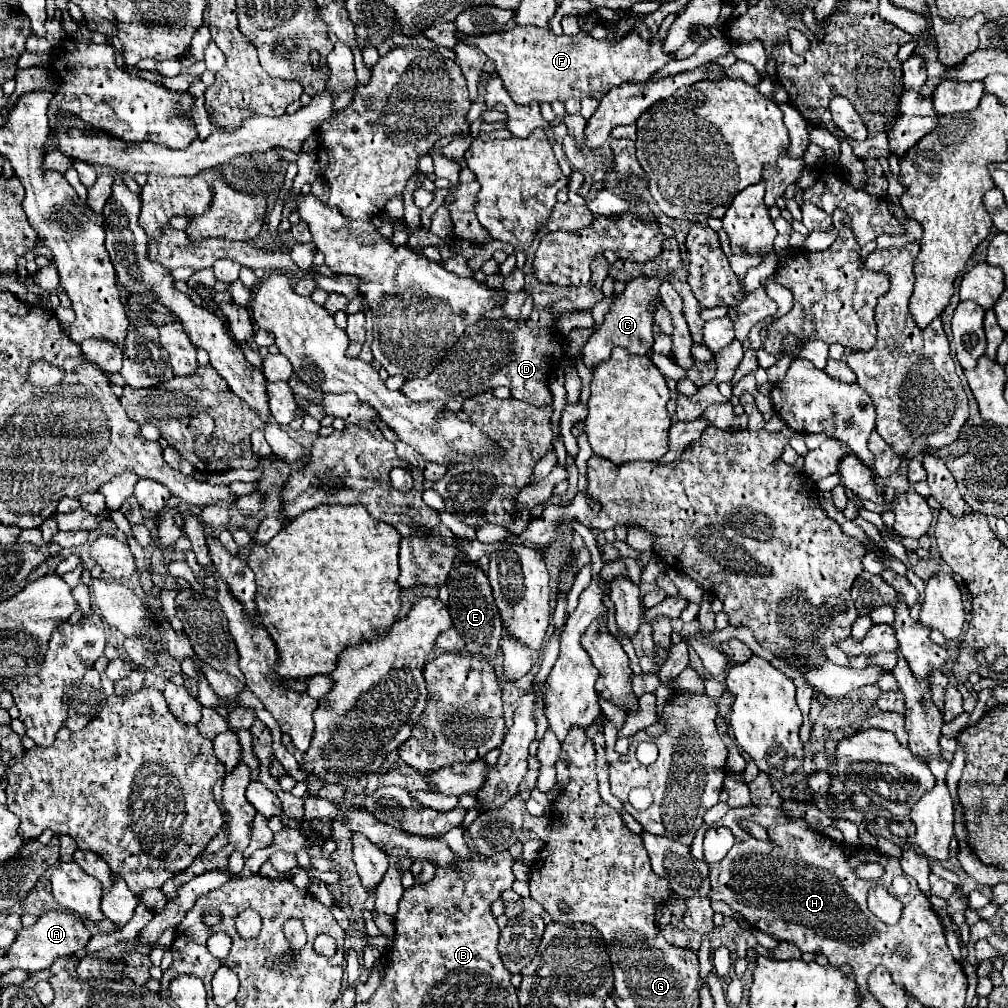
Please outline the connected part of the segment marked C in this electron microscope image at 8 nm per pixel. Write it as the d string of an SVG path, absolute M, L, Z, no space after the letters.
M644 276L626 284L626 290L610 306L610 312L606 314L604 324L598 330L594 330L594 334L590 334L590 338L582 350L582 362L586 364L586 368L594 370L600 362L608 360L612 348L616 348L616 346L628 348L634 354L642 354L642 356L646 354L646 350L654 344L654 338L652 338L652 314L654 314L652 300L658 296L658 286L660 286L658 278L644 278Z

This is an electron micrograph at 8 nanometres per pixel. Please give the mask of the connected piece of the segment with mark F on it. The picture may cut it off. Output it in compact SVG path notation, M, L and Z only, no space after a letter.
M516 26L508 32L504 30L478 38L458 34L458 38L476 44L476 48L496 64L496 74L502 78L508 94L522 106L530 102L566 102L568 98L600 100L614 86L626 82L626 78L644 82L664 64L674 60L674 54L664 52L664 42L642 40L636 32L628 32L622 40L596 40L582 30L574 36L556 36L550 30L538 30L536 26Z

